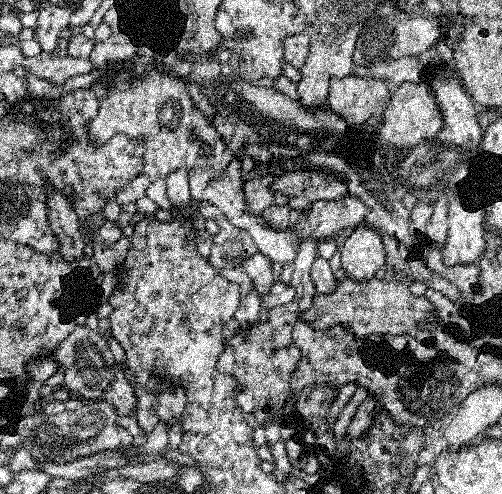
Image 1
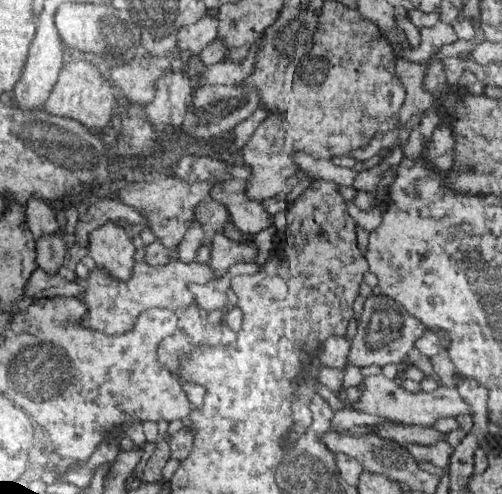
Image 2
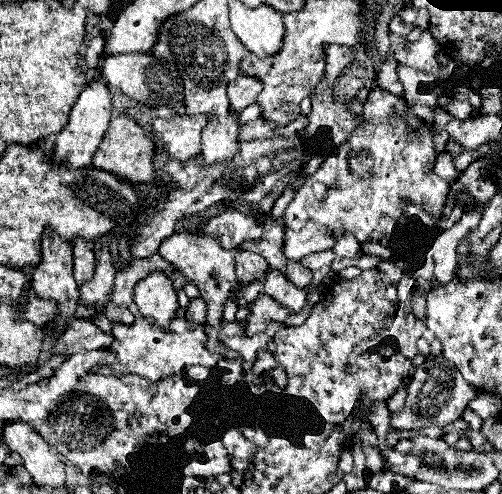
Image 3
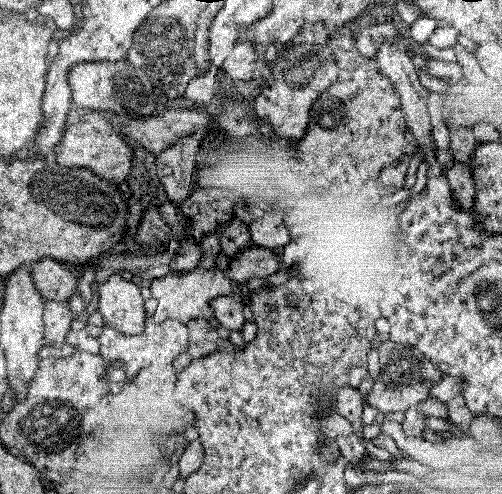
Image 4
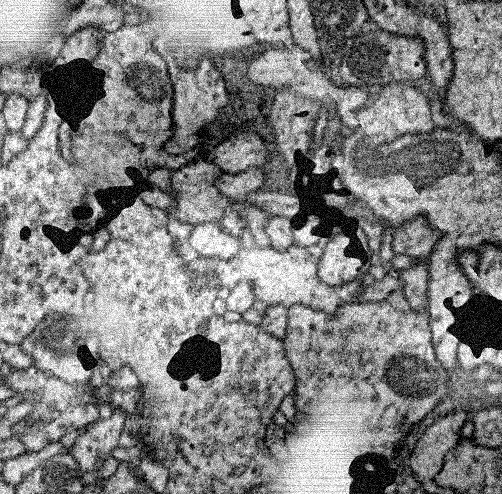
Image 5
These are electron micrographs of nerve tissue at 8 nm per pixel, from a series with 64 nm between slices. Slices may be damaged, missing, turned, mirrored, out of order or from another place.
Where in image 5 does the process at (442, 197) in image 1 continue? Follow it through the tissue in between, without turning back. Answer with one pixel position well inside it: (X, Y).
(416, 239)

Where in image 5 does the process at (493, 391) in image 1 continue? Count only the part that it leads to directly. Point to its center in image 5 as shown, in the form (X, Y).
(442, 437)

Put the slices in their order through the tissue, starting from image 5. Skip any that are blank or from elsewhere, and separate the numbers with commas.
5, 4, 2, 3, 1

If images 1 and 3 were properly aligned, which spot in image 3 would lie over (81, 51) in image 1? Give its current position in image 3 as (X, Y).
(451, 113)

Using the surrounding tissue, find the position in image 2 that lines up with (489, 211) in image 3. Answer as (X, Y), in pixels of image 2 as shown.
(427, 148)

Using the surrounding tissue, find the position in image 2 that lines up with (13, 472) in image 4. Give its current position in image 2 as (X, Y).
(4, 417)

